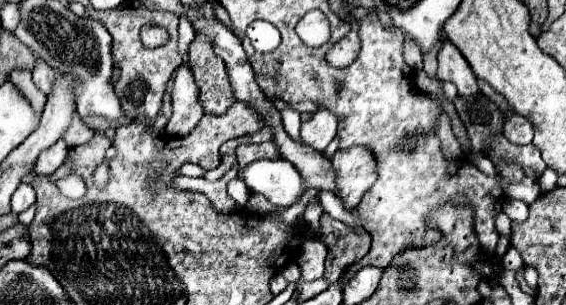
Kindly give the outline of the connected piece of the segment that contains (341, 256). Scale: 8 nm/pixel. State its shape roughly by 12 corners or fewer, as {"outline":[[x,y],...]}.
{"outline":[[321,215],[321,241],[329,249],[323,279],[339,281],[363,259],[371,235]]}

